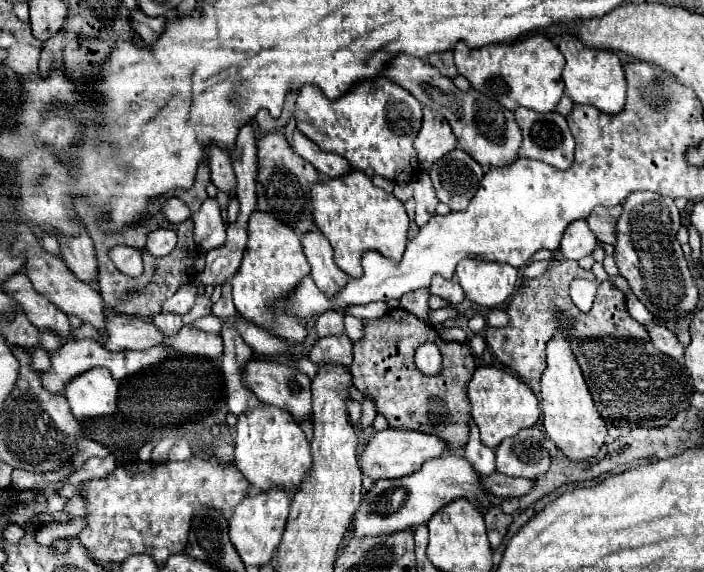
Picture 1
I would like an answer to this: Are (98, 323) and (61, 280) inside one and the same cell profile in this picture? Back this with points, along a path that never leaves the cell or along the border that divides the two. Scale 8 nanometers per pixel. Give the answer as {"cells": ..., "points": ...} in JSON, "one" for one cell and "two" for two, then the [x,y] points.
{"cells":"one","points":[[89,316],[85,302]]}

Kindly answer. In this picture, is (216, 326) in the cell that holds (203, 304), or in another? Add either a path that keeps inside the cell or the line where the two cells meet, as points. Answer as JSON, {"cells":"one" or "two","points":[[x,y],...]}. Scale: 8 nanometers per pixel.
{"cells":"two","points":[[193,324],[197,320],[200,320],[201,318],[210,316],[212,314]]}

